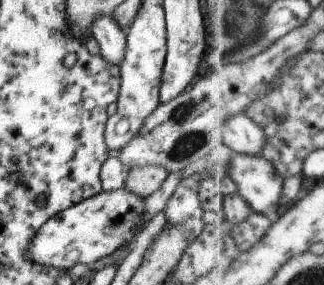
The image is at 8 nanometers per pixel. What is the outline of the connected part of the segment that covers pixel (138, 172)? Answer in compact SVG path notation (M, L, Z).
M145 165L145 167L133 167L126 171L125 189L139 195L139 197L149 197L163 185L167 179L169 171L161 165Z

